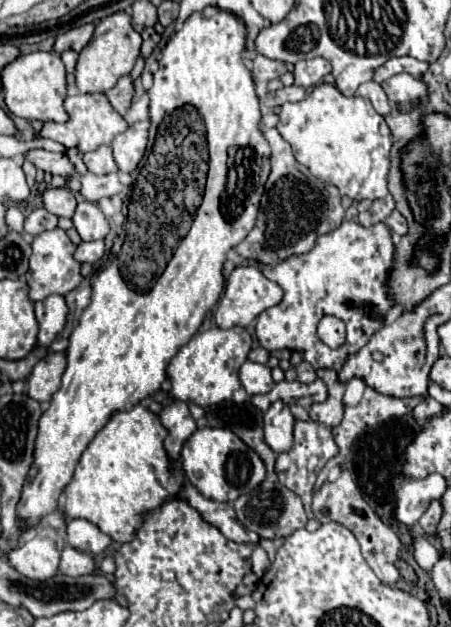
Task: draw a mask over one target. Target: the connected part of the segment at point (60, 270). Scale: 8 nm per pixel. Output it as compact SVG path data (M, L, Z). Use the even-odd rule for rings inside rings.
M54 228L48 232L42 232L34 238L32 242L32 254L30 256L30 270L26 272L26 282L30 286L30 300L38 302L48 298L50 294L68 294L70 290L74 290L80 282L80 264L74 260L74 250L76 244L72 244L72 240L66 236L64 230Z

